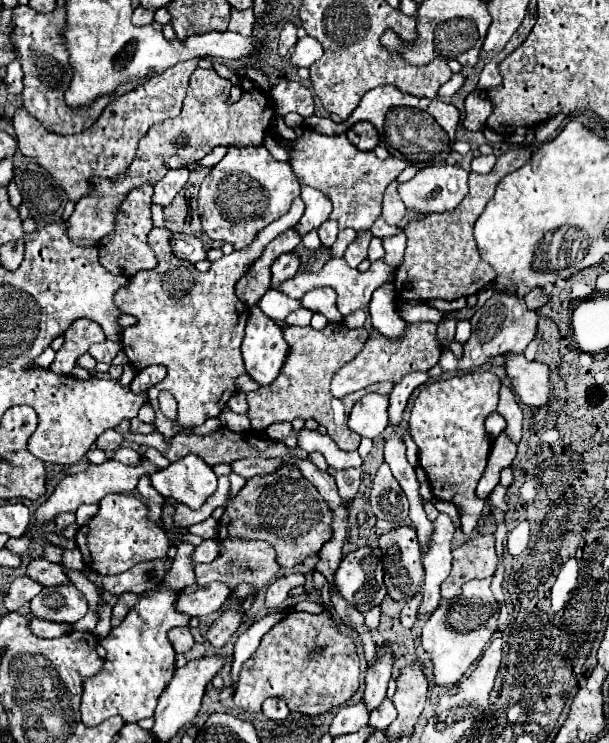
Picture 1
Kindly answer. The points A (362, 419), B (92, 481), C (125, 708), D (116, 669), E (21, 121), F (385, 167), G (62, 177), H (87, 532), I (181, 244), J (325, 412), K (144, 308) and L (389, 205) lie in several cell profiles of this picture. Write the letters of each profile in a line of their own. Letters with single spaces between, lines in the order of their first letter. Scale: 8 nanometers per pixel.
A
B
C D
E G
F
H
I
J
K
L

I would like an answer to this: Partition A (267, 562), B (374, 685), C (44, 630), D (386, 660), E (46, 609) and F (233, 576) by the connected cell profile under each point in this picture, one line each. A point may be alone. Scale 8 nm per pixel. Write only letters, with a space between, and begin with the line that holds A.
A F
B D
C
E

